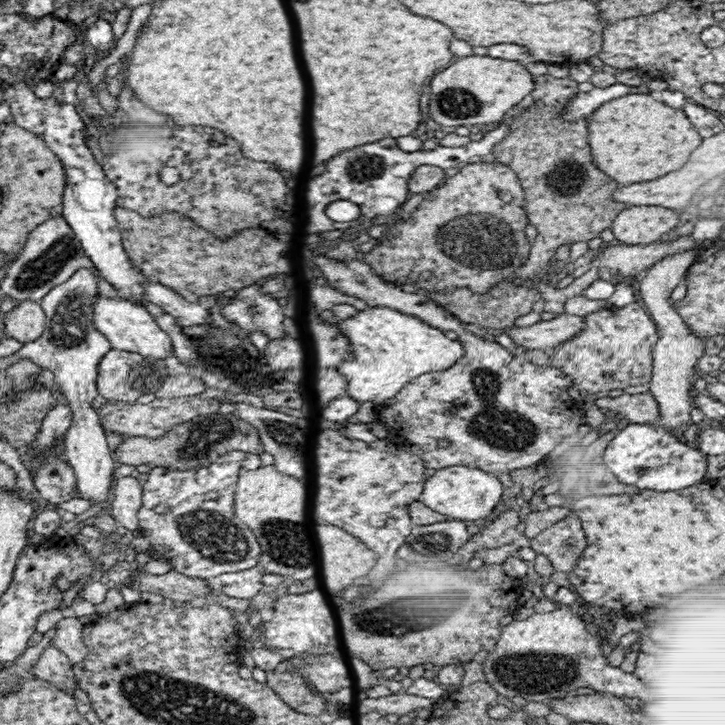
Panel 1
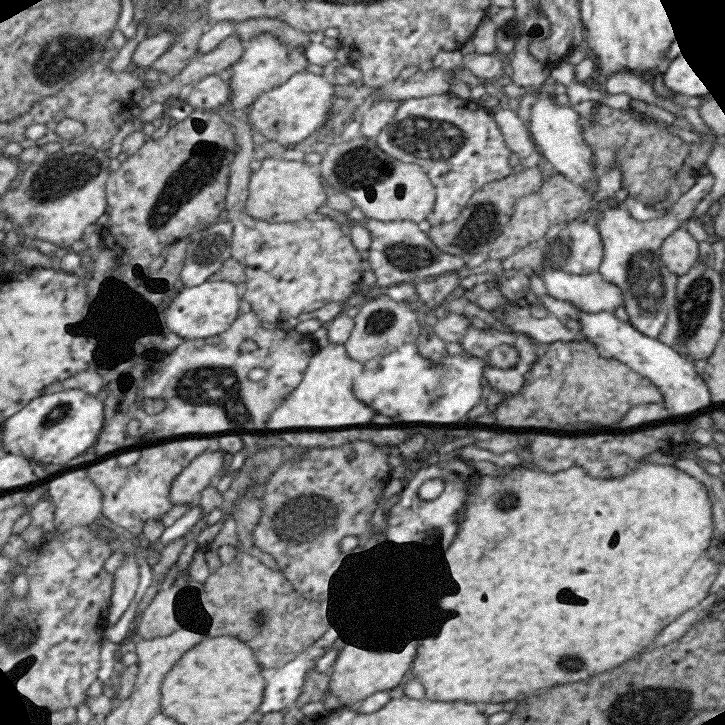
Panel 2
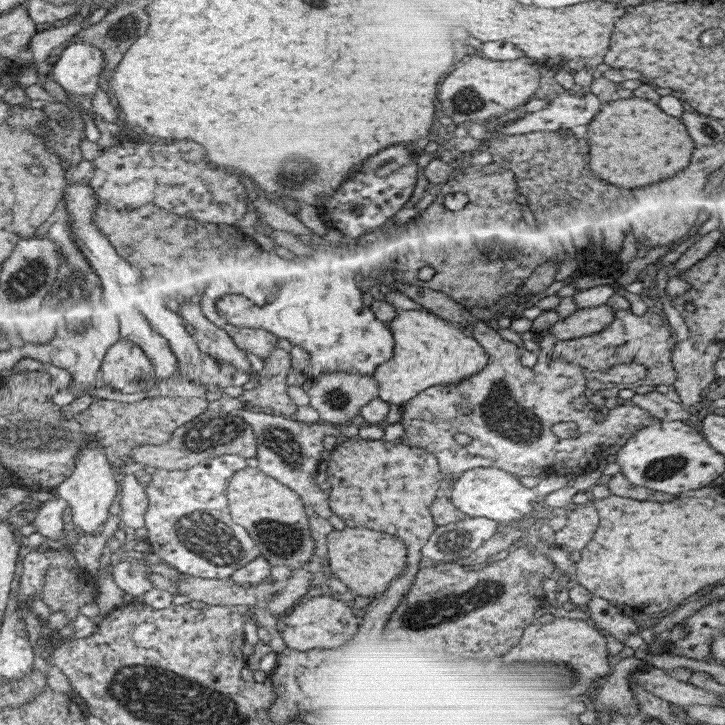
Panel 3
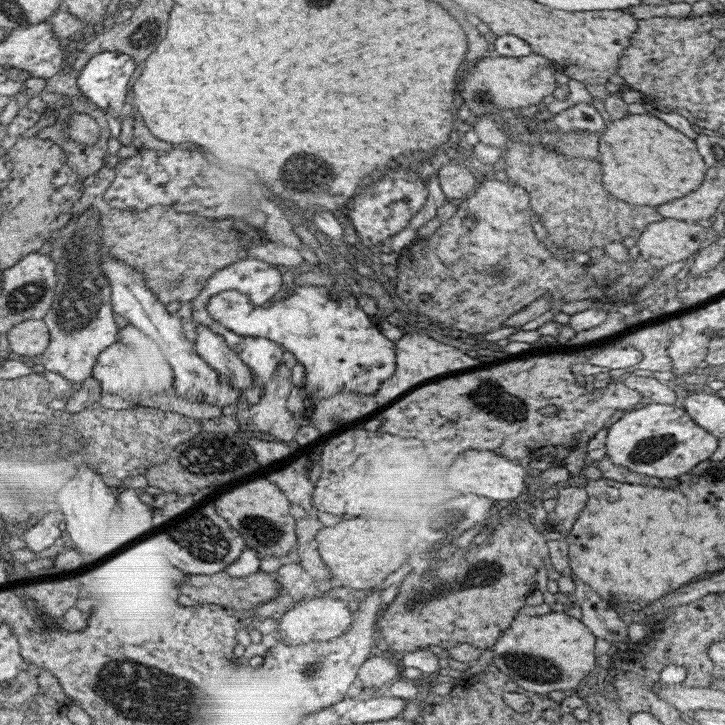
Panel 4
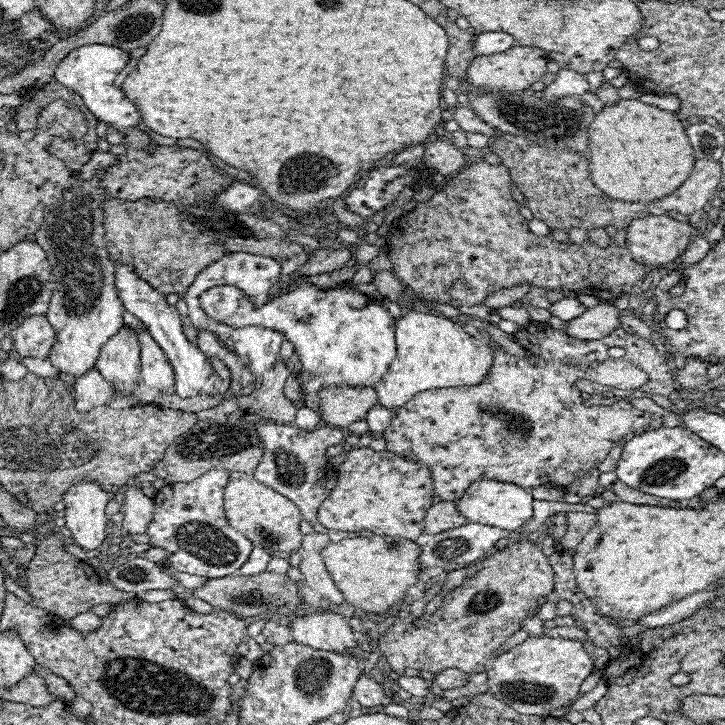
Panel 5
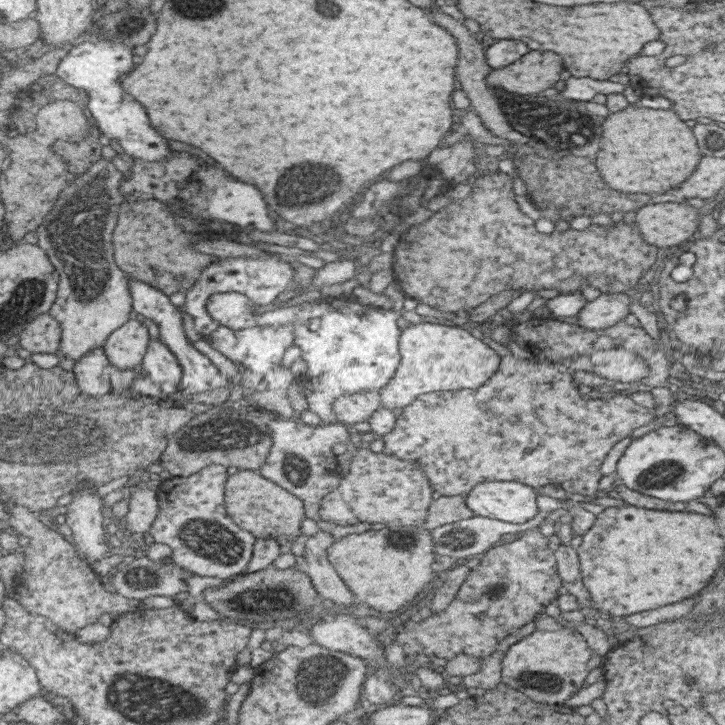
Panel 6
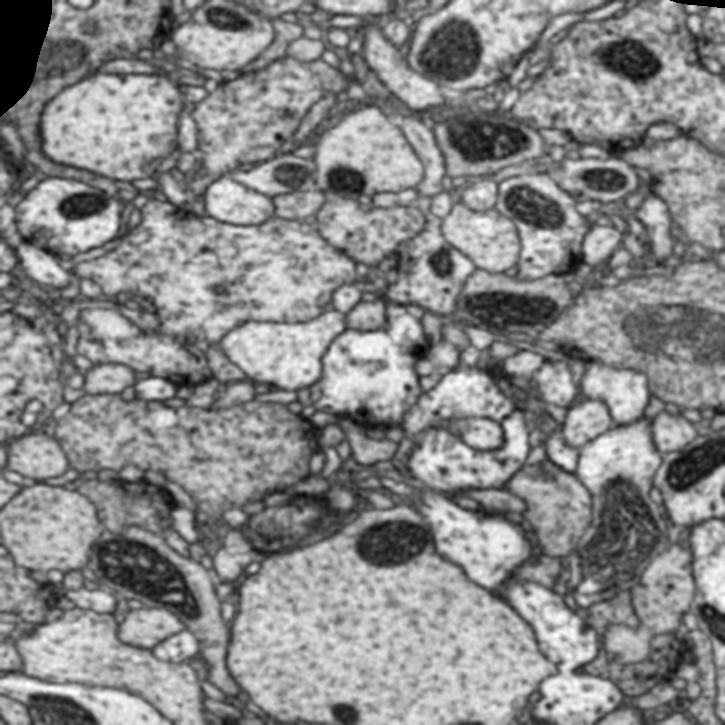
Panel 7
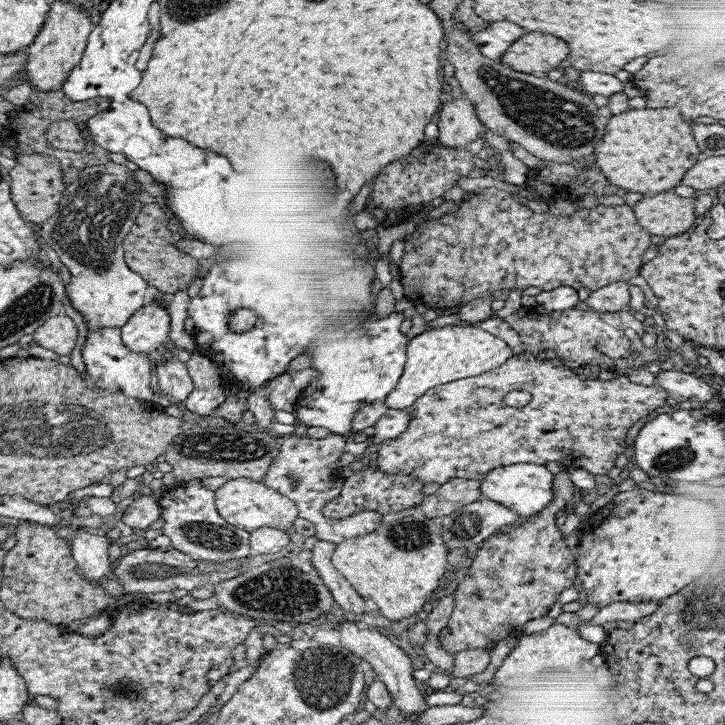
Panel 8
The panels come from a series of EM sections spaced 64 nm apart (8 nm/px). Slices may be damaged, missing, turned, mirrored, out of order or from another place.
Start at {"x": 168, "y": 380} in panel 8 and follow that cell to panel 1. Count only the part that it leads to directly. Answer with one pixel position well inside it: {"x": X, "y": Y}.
{"x": 129, "y": 328}

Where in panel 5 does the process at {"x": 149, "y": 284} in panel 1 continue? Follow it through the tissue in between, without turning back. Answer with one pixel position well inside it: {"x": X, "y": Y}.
{"x": 206, "y": 342}

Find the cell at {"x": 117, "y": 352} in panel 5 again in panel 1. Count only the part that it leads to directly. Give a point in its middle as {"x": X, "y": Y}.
{"x": 123, "y": 375}

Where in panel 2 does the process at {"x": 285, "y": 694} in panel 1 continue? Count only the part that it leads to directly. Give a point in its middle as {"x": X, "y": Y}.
{"x": 245, "y": 29}

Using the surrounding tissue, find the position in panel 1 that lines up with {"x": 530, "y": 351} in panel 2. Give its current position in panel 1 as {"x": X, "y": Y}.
{"x": 224, "y": 303}

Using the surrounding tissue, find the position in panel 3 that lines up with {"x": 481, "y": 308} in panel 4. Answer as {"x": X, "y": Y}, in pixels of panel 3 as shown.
{"x": 482, "y": 281}

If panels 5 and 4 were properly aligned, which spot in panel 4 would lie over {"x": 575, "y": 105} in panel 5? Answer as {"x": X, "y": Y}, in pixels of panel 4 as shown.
{"x": 586, "y": 120}

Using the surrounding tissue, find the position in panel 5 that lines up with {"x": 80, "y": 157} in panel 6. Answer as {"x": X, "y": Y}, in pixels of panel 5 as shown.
{"x": 78, "y": 156}

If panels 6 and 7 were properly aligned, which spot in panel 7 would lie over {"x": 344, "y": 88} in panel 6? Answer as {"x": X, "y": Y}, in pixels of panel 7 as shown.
{"x": 341, "y": 637}

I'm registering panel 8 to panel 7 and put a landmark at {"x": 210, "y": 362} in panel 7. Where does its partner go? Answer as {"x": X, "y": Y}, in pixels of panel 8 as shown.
{"x": 510, "y": 331}

